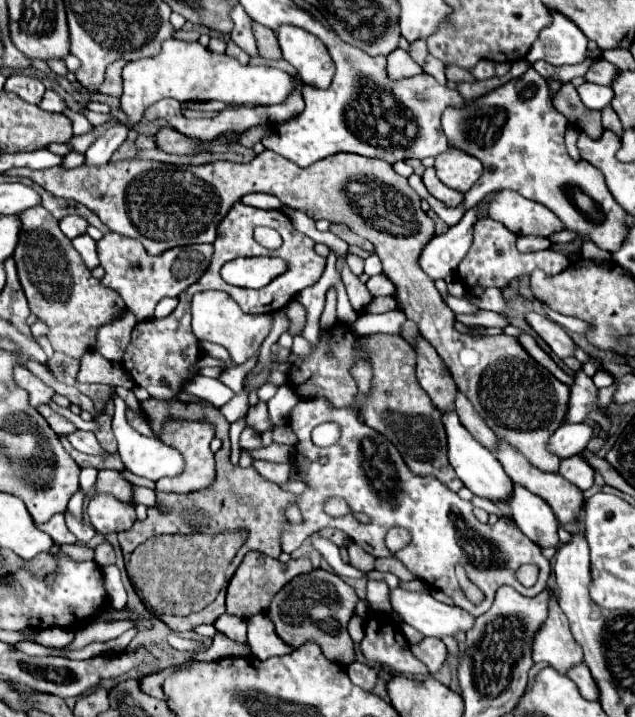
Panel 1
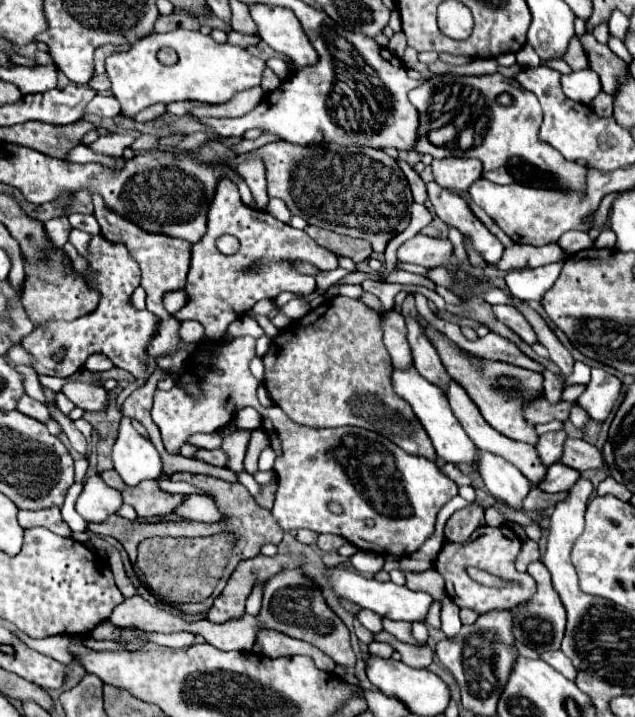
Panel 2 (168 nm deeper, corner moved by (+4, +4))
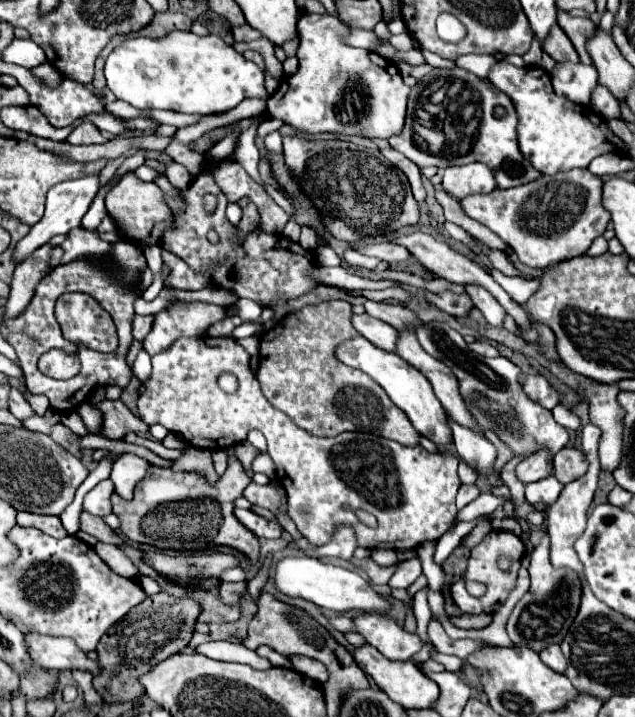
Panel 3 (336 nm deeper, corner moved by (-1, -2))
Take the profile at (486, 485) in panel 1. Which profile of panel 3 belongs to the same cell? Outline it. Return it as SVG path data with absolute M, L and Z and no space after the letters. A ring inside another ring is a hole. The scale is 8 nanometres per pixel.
M356 337L356 339L350 339L350 341L342 343L336 349L336 357L342 363L368 373L388 393L388 397L392 399L392 403L396 407L400 407L408 415L408 419L412 421L414 429L420 435L424 435L426 439L430 439L436 445L448 445L448 443L452 443L448 415L446 415L444 407L440 405L438 397L434 395L434 391L430 387L430 381L420 371L416 371L410 363L406 363L402 357L398 357L396 353L388 353L388 351L382 351L382 349L374 347L364 337Z

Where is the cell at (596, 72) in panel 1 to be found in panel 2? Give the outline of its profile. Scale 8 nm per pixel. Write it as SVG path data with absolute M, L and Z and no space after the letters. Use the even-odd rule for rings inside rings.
M573 37L569 41L569 47L567 51L563 53L563 61L573 69L573 71L579 71L579 69L587 69L587 61L585 61L585 51L581 49L581 43L577 37Z

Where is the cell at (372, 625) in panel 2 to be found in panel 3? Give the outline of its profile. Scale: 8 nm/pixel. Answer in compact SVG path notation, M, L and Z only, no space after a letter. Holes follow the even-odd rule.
M362 613L354 621L358 625L360 635L364 635L370 645L374 645L384 657L392 661L410 659L424 647L422 639L418 639L416 633L406 633L388 615Z

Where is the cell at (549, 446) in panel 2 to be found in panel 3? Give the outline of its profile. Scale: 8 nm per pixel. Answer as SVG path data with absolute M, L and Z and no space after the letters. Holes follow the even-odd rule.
M540 451L538 455L530 455L524 463L518 465L516 473L518 479L524 483L532 483L532 481L540 481L544 477L548 477L554 471L554 463L550 459L550 455L546 455L546 451Z

